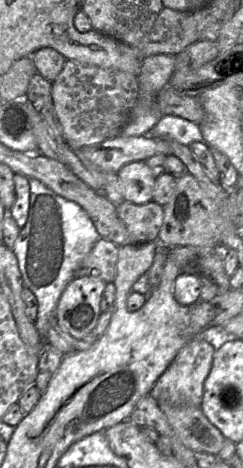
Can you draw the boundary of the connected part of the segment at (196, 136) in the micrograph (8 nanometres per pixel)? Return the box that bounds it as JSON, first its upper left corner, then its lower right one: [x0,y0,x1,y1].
[152,116,203,146]

